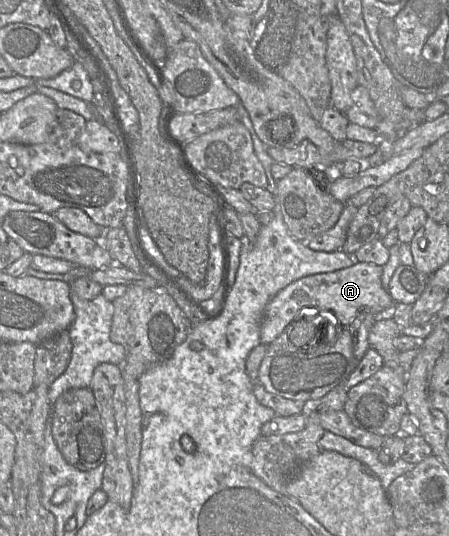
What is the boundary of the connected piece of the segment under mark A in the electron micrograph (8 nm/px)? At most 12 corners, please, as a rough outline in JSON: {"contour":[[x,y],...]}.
{"contour":[[383,266],[296,280],[267,304],[260,327],[269,346],[303,307],[348,327],[394,303]]}

